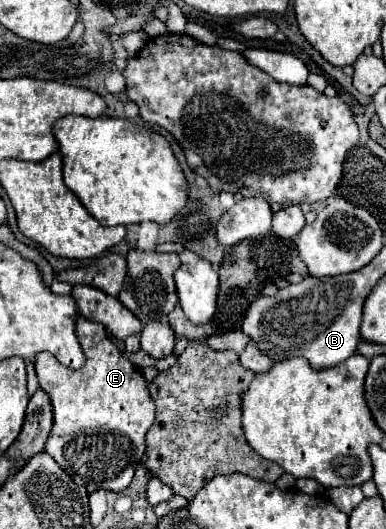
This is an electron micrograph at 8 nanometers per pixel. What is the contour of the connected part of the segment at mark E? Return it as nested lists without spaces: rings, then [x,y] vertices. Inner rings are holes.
[[[82,315],[76,317],[76,335],[80,341],[80,347],[86,355],[84,367],[70,371],[64,367],[56,357],[50,353],[38,353],[34,359],[34,369],[38,375],[40,389],[50,397],[52,411],[54,411],[54,427],[46,441],[44,451],[80,485],[86,485],[88,493],[94,493],[96,489],[106,491],[124,491],[136,471],[136,465],[144,457],[146,445],[144,435],[154,423],[154,401],[148,393],[146,381],[138,367],[130,363],[116,347],[116,343],[108,337],[104,325],[94,323]]]

